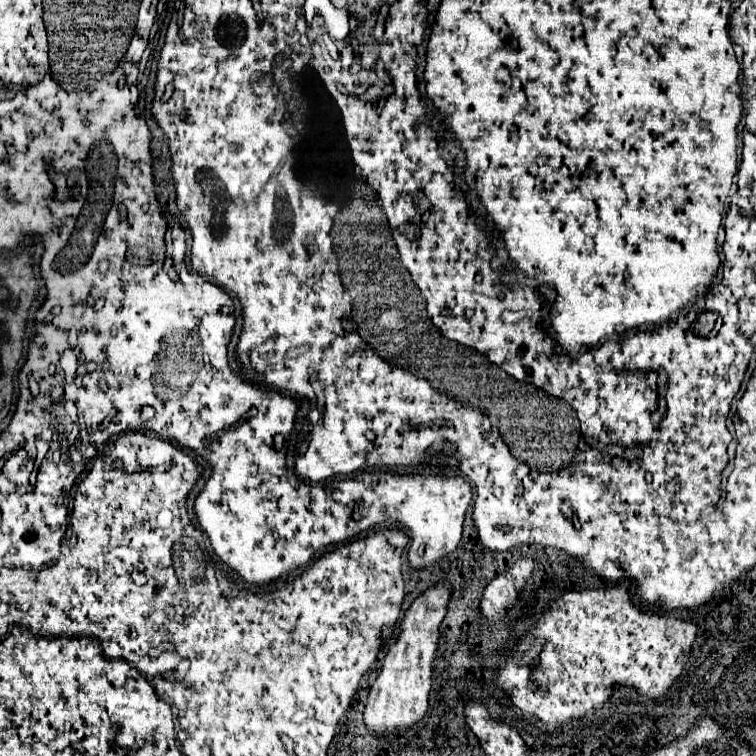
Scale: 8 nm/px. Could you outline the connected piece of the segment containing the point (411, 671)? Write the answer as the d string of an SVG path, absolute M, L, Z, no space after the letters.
M438 583L426 589L420 597L416 597L416 601L406 611L406 617L402 621L402 633L398 641L390 645L384 659L384 667L368 693L364 723L368 731L372 731L374 735L380 737L398 729L408 729L424 719L428 711L432 661L438 649L438 637L440 637L438 627L446 615L450 591L452 591L450 583Z

